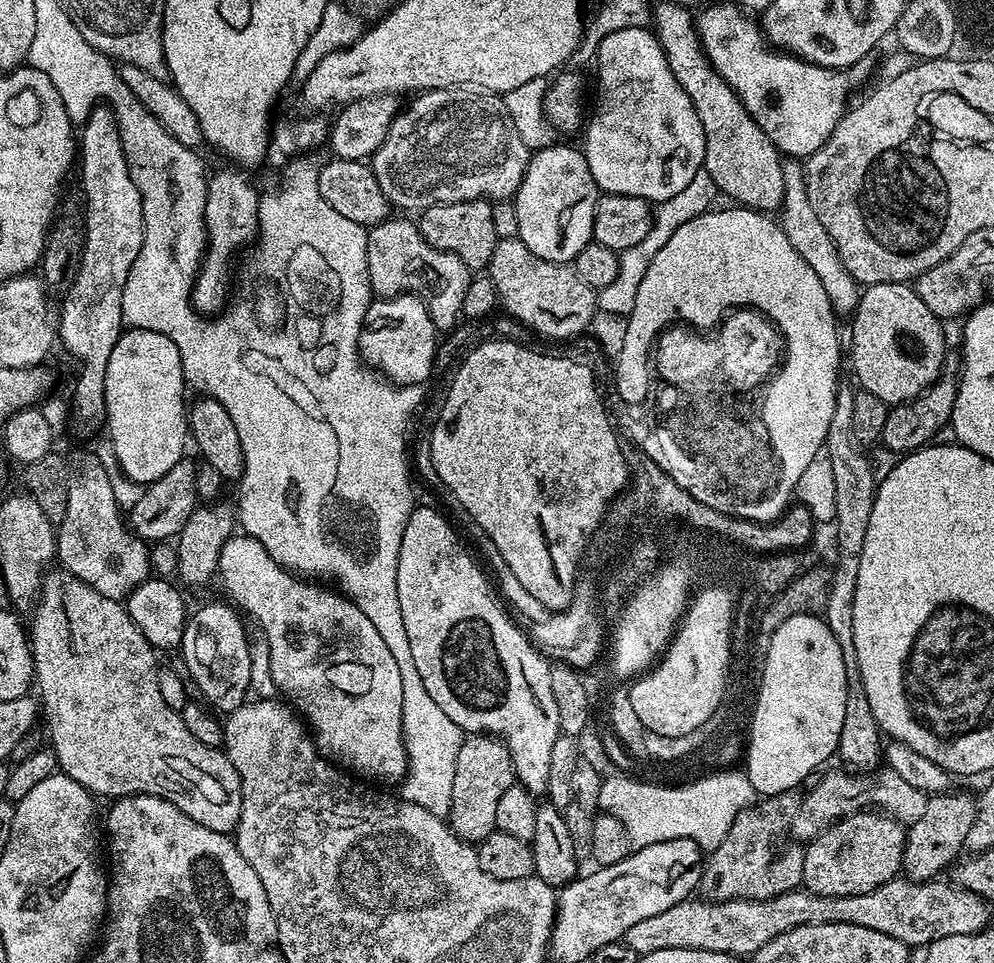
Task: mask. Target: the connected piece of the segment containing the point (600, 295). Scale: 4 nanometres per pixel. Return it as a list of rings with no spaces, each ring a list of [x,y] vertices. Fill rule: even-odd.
[[[701,169],[694,174],[689,185],[680,190],[673,197],[664,201],[659,201],[653,209],[653,223],[650,232],[642,238],[635,246],[630,246],[626,251],[619,253],[618,275],[609,286],[599,289],[597,293],[597,309],[604,312],[612,312],[627,317],[632,312],[635,303],[635,295],[642,284],[643,275],[649,270],[650,264],[654,262],[654,257],[662,247],[666,246],[671,235],[675,233],[683,222],[690,222],[691,218],[700,217],[702,213],[709,211],[712,202],[718,198],[716,183],[711,178],[708,171]]]

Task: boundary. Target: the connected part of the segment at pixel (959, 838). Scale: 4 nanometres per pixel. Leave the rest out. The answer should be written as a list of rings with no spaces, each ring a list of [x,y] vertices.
[[[959,790],[942,792],[938,796],[928,796],[922,818],[918,818],[918,822],[909,824],[906,828],[903,875],[917,882],[937,879],[941,875],[939,872],[944,867],[947,869],[961,855],[959,852],[964,848],[970,822],[974,822],[976,817],[976,806],[977,801],[973,797],[971,800],[966,793]]]

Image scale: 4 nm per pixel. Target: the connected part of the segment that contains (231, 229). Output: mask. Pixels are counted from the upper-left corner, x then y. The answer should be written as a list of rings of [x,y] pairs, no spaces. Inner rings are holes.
[[[220,172],[216,177],[208,180],[208,193],[206,194],[206,206],[204,207],[204,228],[208,232],[208,239],[204,255],[192,281],[192,307],[202,314],[218,314],[229,303],[228,287],[232,284],[232,259],[239,254],[240,248],[244,248],[257,239],[260,230],[260,197],[252,184],[240,172]]]

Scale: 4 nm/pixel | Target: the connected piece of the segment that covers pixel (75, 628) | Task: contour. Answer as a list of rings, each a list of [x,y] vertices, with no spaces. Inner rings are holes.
[[[52,570],[44,577],[44,582],[31,616],[30,643],[32,646],[32,664],[36,668],[34,688],[38,693],[38,700],[42,705],[43,715],[44,712],[48,715],[46,736],[50,741],[52,753],[56,755],[59,771],[65,776],[74,778],[74,782],[78,782],[87,792],[91,792],[97,797],[119,798],[121,796],[139,796],[141,794],[157,796],[163,800],[168,800],[174,806],[178,806],[178,810],[182,810],[182,814],[194,818],[194,822],[198,822],[210,830],[225,834],[235,833],[236,823],[240,821],[242,812],[242,790],[240,789],[238,770],[234,770],[227,752],[219,748],[202,746],[202,742],[198,742],[198,738],[194,738],[194,734],[190,734],[190,730],[186,730],[186,722],[182,722],[179,712],[175,712],[173,708],[166,706],[166,702],[162,702],[162,693],[158,691],[157,649],[153,648],[150,642],[146,642],[142,630],[138,630],[138,626],[130,618],[127,607],[121,601],[111,600],[103,597],[102,594],[98,594],[97,590],[92,589],[86,582],[80,581],[79,578],[72,576],[68,571]]]

